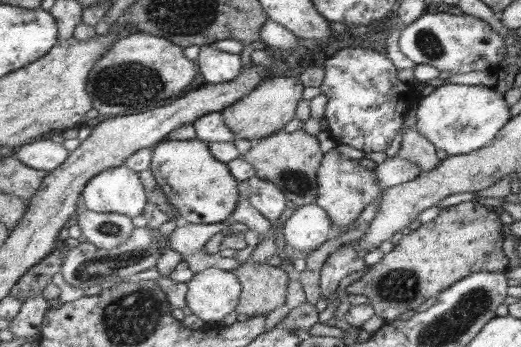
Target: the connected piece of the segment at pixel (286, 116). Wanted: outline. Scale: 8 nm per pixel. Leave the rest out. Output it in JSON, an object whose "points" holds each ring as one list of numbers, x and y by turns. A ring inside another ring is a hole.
{"points":[[298,74,265,78,251,94,222,111,222,115,237,137,246,140,268,138,281,132,283,126,296,118,299,103,304,99,305,87]]}

